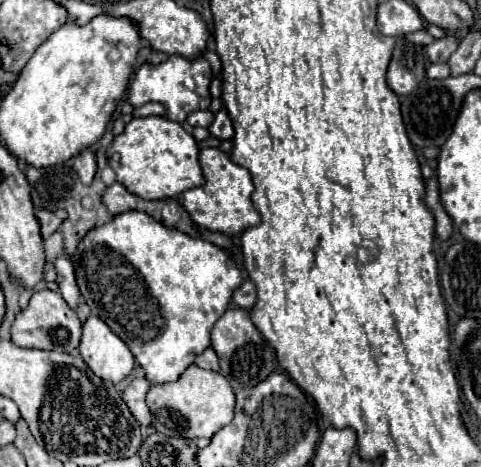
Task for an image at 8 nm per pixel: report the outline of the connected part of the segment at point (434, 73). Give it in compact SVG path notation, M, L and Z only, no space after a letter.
M434 63L434 65L428 67L426 75L430 79L444 79L444 77L450 75L450 67L448 67L448 63Z

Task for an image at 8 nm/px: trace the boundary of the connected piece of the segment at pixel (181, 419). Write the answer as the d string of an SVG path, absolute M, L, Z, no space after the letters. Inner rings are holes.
M190 365L174 383L152 385L152 389L146 395L146 403L152 411L152 425L156 427L156 431L168 437L186 439L210 439L218 429L232 421L236 407L230 383L218 371L204 371L196 365Z

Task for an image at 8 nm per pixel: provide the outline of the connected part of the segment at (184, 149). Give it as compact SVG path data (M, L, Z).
M158 115L132 119L124 131L114 137L108 149L108 165L114 169L116 181L142 199L178 197L186 189L204 183L196 139L180 123Z

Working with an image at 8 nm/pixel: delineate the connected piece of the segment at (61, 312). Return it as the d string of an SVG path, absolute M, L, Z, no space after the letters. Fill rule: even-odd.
M42 289L36 291L28 307L22 309L14 323L12 323L12 343L18 347L30 347L30 349L52 349L52 351L62 351L62 353L72 353L80 345L80 333L82 333L82 323L76 317L76 311L66 305L60 293Z

